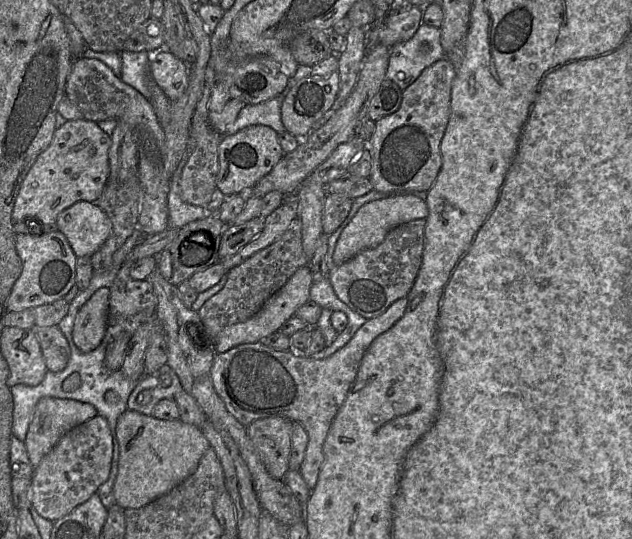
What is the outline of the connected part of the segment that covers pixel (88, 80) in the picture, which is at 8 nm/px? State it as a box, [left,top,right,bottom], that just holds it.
[65,56,170,235]

